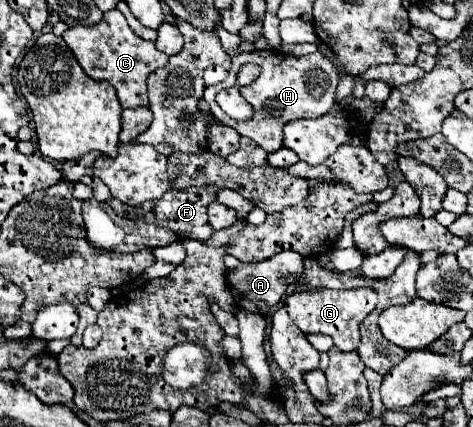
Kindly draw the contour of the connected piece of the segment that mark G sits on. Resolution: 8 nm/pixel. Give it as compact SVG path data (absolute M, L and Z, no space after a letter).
M321 288L321 290L293 292L285 300L285 310L305 334L327 334L333 338L335 346L347 352L359 348L359 324L369 312L375 310L375 304L377 304L377 292L371 288L359 288L359 290Z

